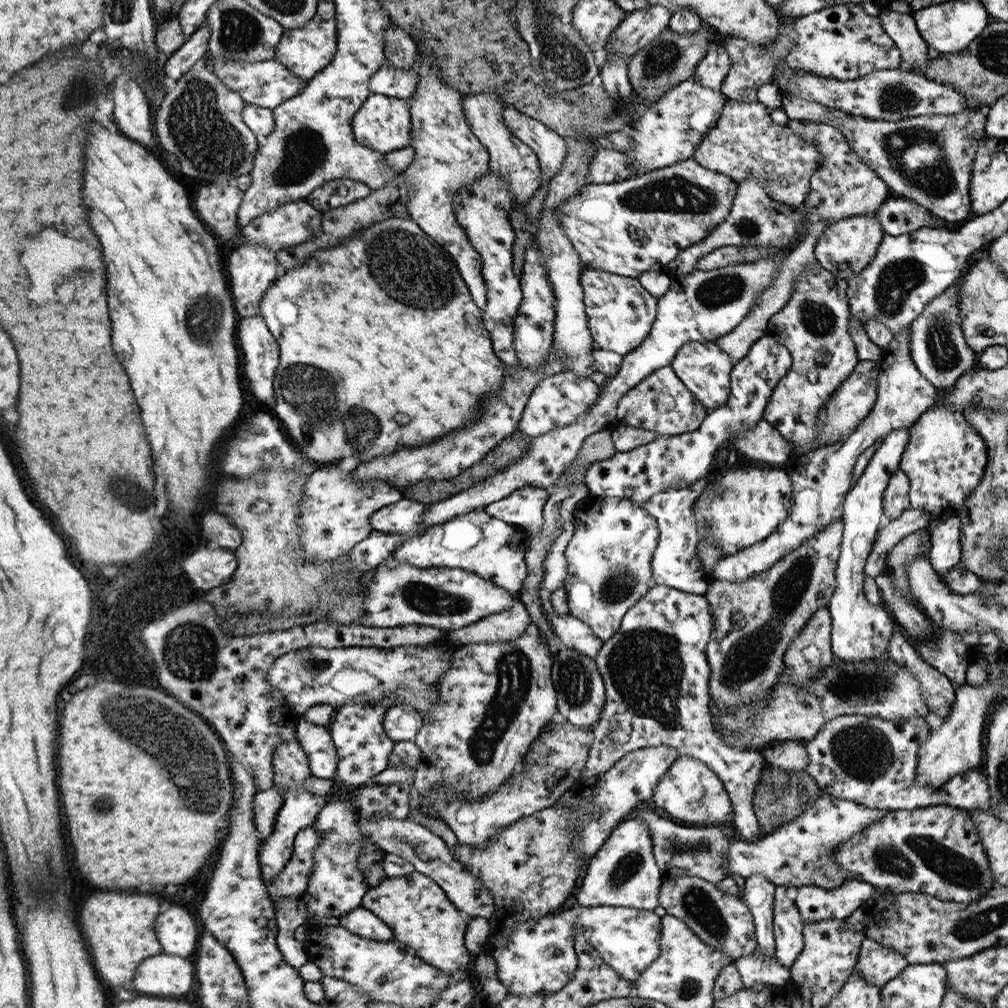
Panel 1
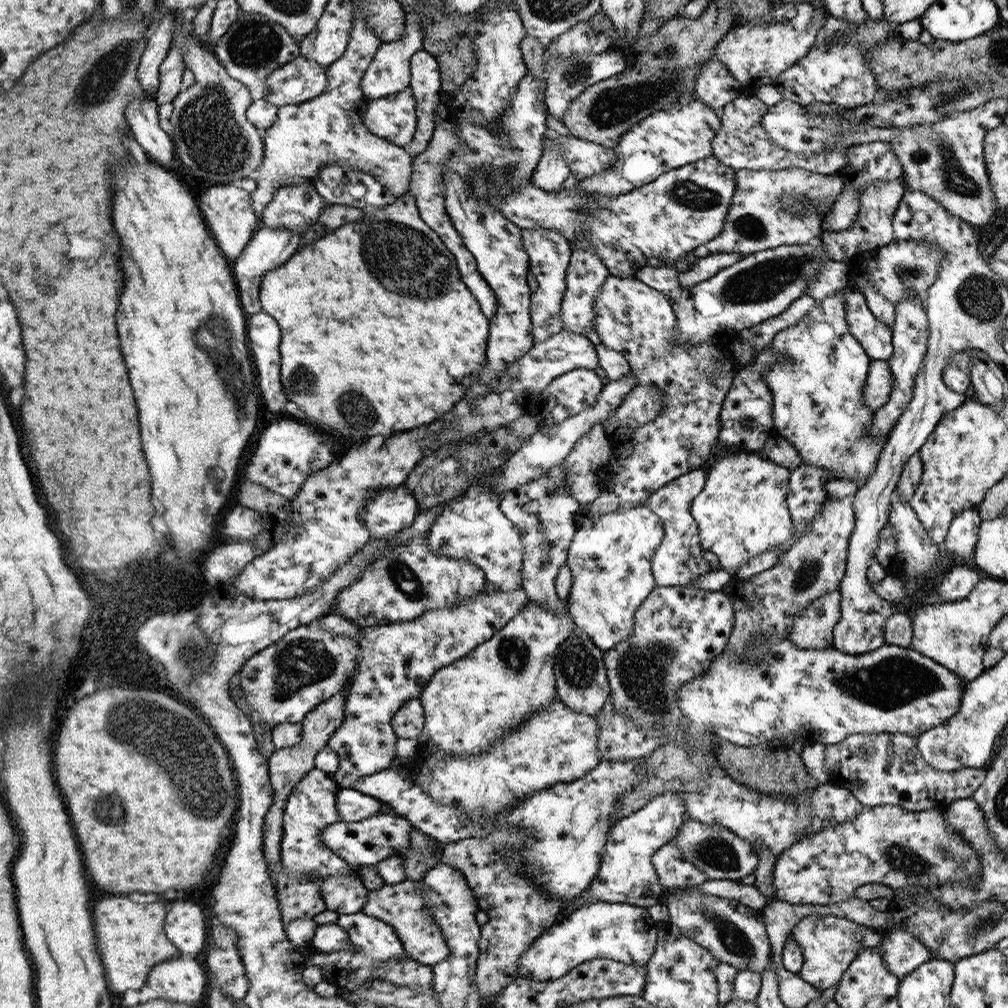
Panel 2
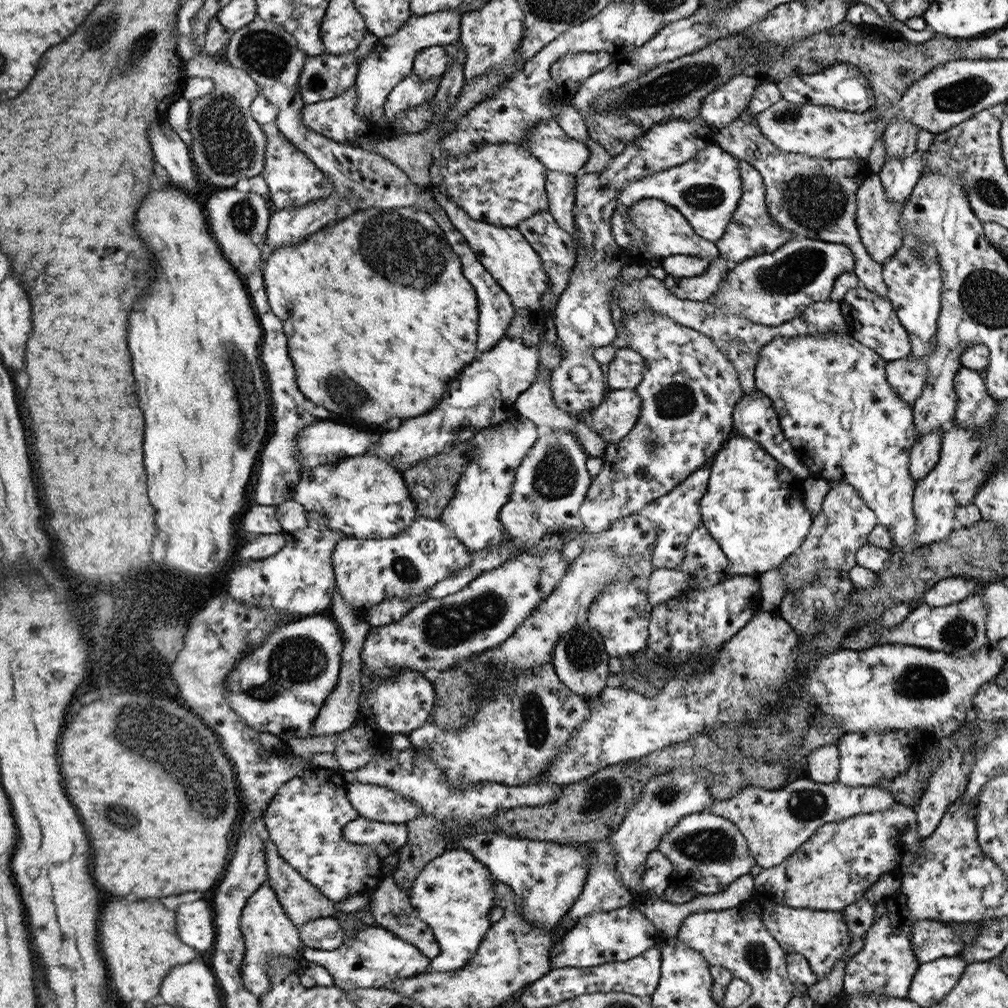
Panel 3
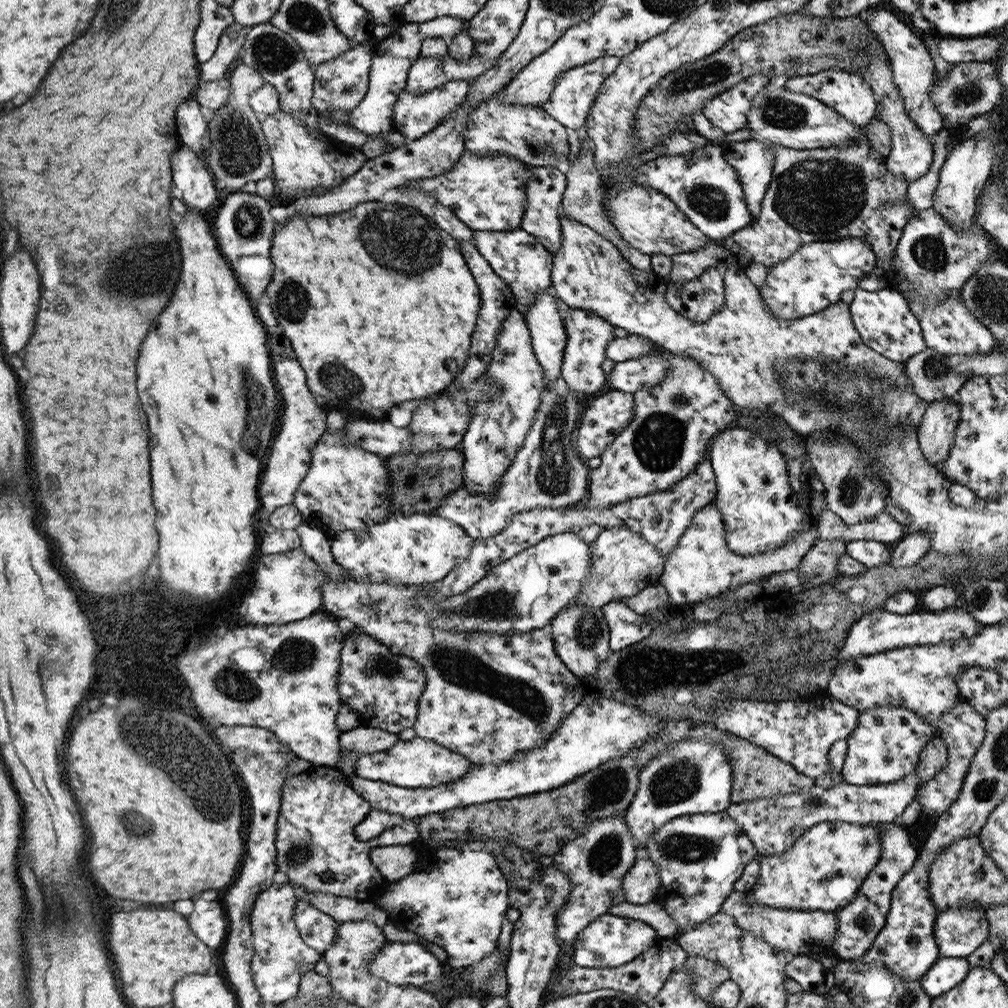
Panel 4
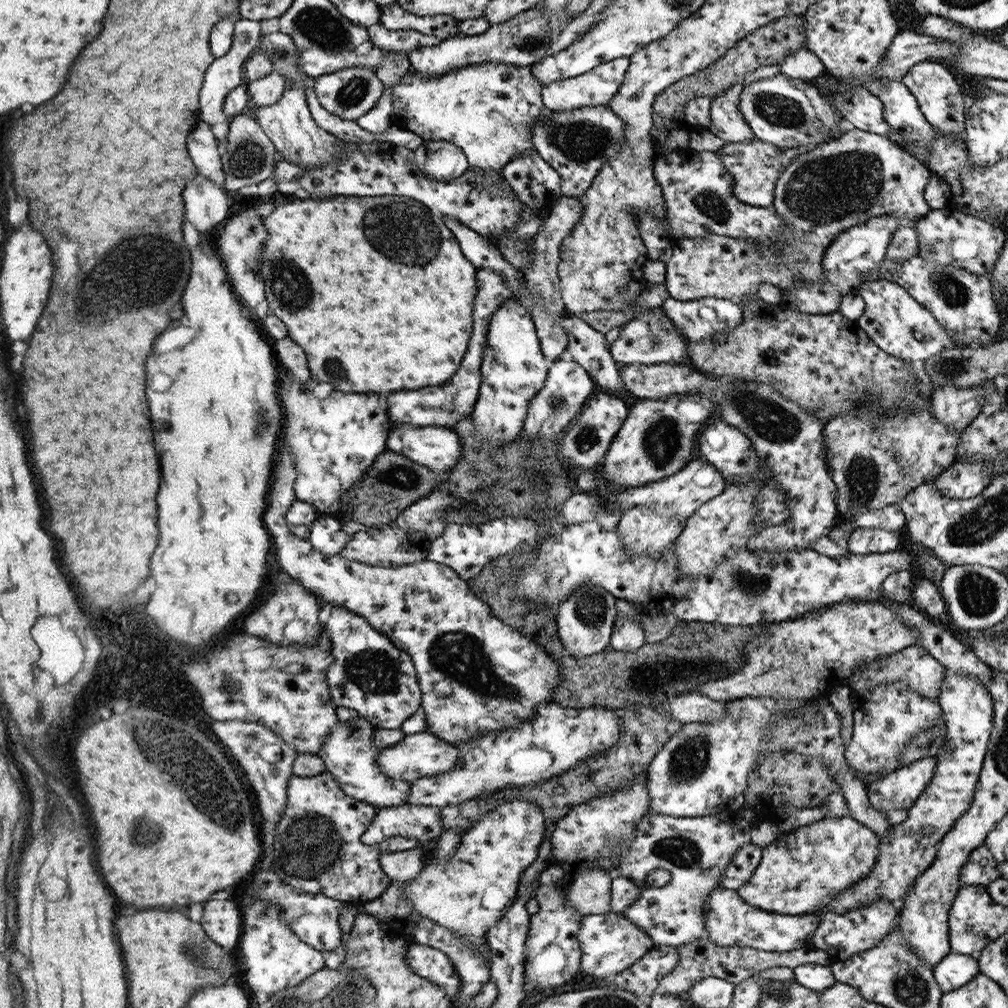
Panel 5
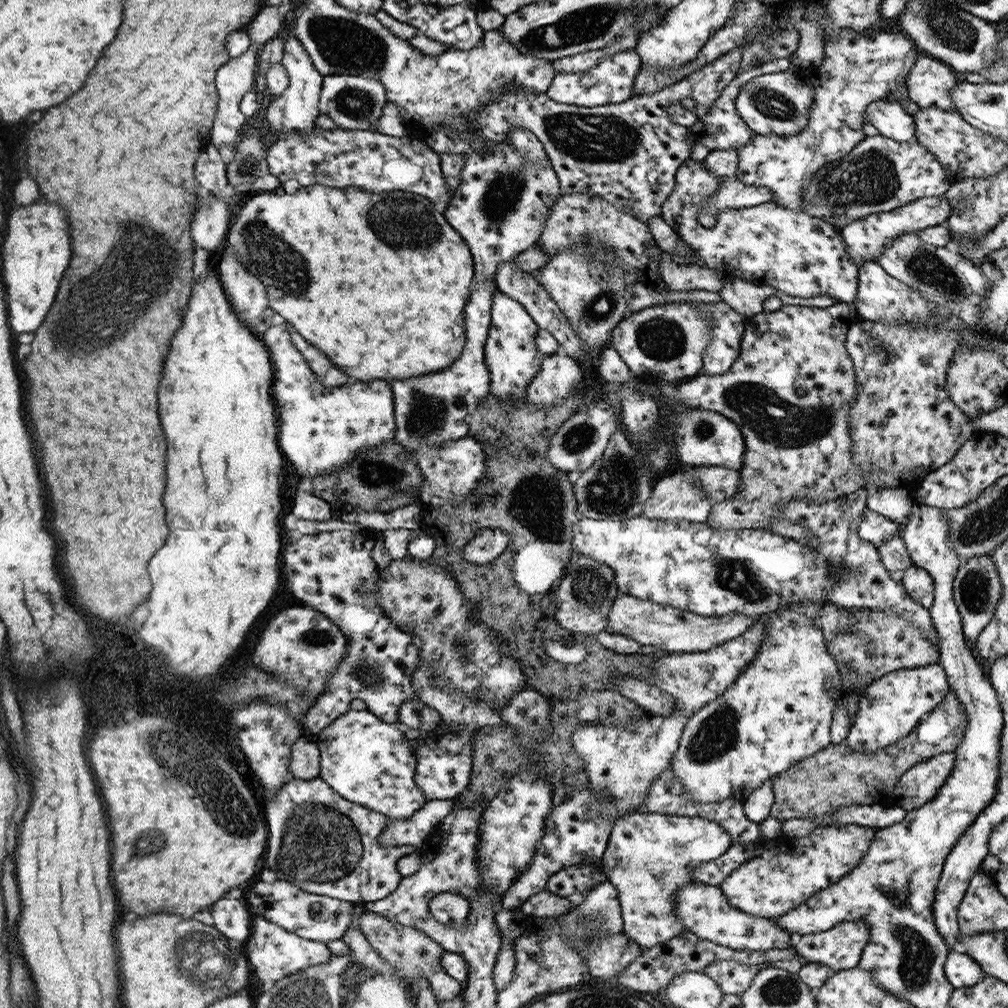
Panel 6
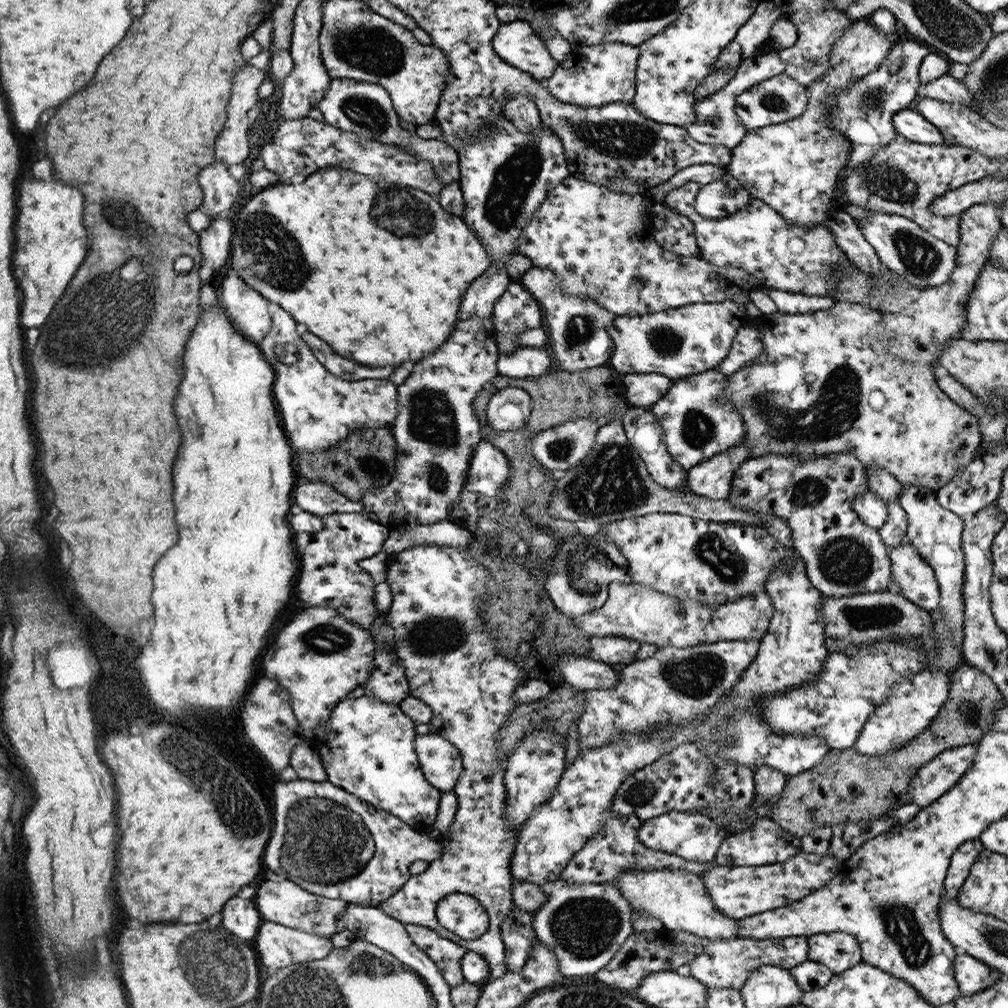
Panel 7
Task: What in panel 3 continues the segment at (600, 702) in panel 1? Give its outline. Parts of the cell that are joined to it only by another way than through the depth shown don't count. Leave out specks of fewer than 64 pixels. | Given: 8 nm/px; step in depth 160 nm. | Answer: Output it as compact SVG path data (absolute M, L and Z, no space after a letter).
M587 622L578 625L576 629L570 629L557 642L553 649L552 663L560 679L573 691L587 702L597 698L605 690L608 680L608 654L604 652L605 641L602 635Z

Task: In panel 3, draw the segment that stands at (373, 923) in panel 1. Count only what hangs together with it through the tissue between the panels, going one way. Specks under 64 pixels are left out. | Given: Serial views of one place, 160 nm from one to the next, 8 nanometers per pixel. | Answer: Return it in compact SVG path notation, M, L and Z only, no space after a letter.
M360 923L355 926L355 937L343 941L339 948L303 950L306 963L324 966L332 975L333 985L343 991L353 988L380 988L392 981L427 972L431 959L424 956L412 943L402 940L380 926Z

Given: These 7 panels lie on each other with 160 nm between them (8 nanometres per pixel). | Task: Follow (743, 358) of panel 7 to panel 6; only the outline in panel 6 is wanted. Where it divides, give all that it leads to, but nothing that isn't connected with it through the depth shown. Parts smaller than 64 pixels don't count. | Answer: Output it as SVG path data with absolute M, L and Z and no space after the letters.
M723 301L718 304L690 303L710 322L710 344L705 348L703 374L724 374L740 354L746 316L736 313Z

